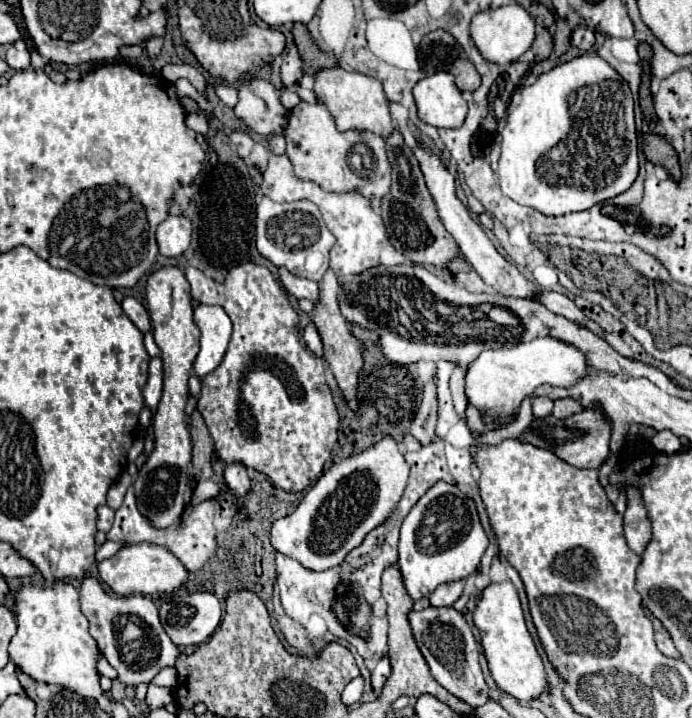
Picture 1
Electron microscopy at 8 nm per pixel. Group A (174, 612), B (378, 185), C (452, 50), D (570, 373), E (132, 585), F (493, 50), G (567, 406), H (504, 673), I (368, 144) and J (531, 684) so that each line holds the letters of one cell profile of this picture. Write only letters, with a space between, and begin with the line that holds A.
A
B I
C
D
E
F
G
H J

